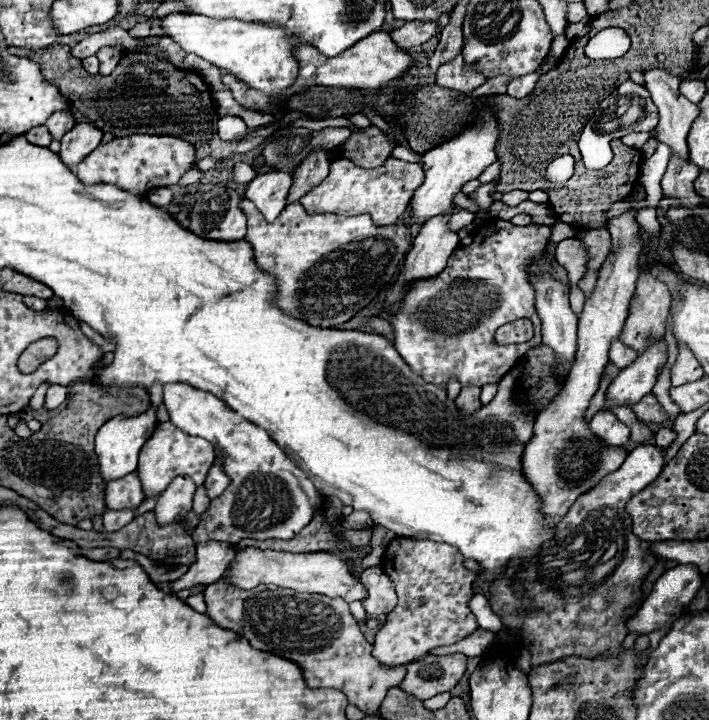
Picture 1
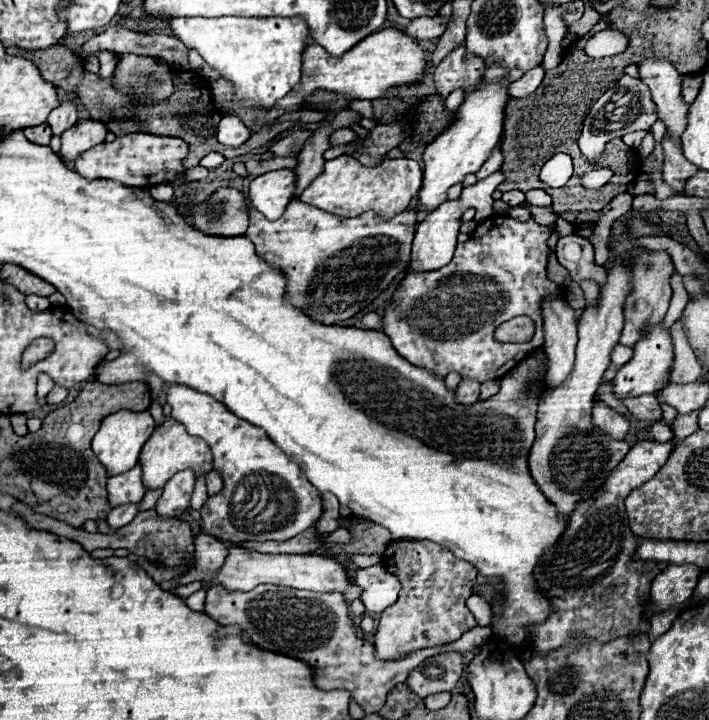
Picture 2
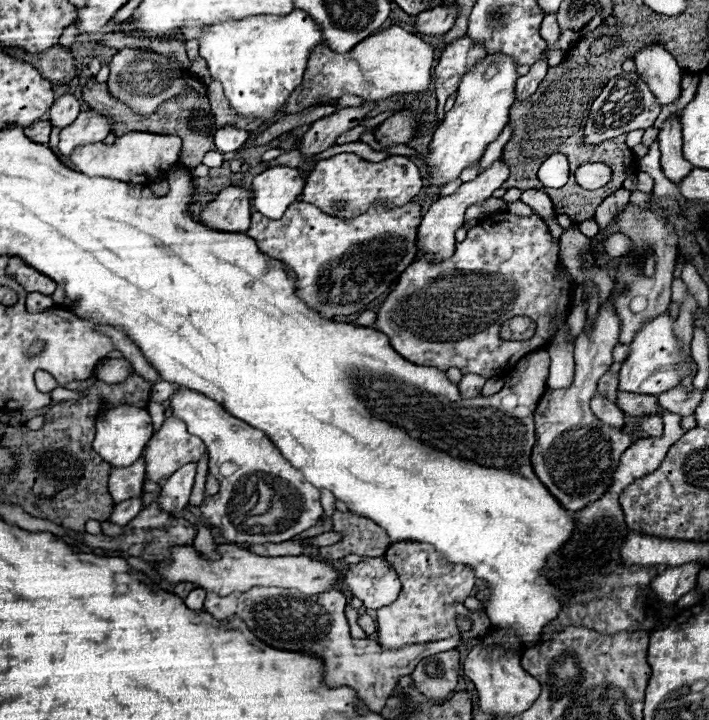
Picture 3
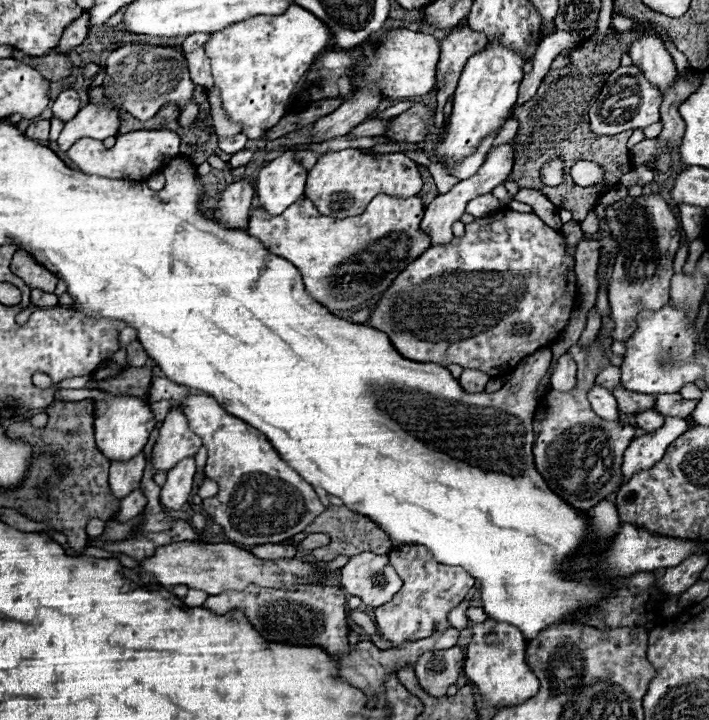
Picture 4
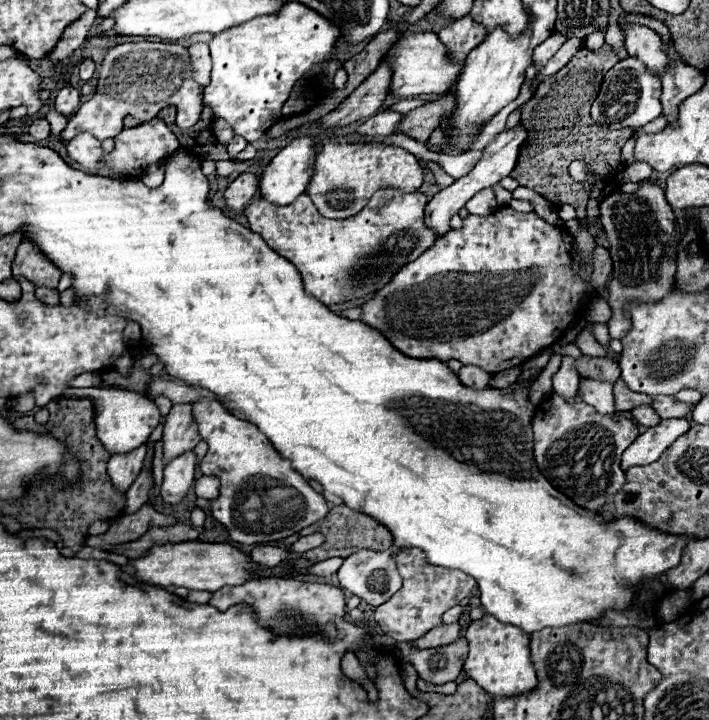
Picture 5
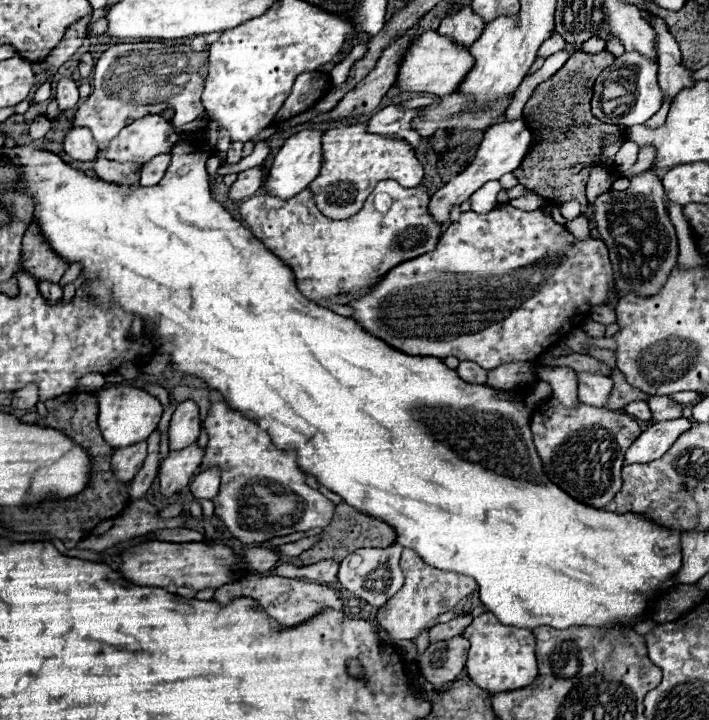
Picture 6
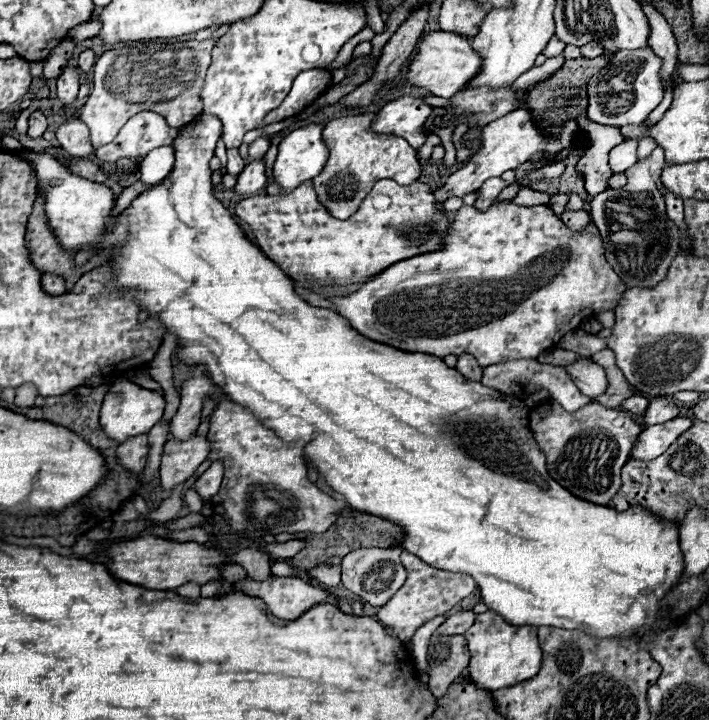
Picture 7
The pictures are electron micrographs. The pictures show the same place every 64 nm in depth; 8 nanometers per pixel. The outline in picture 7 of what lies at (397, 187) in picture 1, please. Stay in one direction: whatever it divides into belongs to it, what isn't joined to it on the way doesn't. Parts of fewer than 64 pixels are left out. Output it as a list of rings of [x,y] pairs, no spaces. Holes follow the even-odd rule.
[[[360,114],[360,116],[340,116],[324,126],[324,142],[330,150],[330,158],[324,170],[312,180],[318,200],[330,208],[330,214],[346,220],[358,206],[364,196],[372,190],[374,182],[382,178],[392,178],[398,184],[410,184],[420,178],[420,164],[416,150],[396,134],[376,134],[370,124],[376,114]]]

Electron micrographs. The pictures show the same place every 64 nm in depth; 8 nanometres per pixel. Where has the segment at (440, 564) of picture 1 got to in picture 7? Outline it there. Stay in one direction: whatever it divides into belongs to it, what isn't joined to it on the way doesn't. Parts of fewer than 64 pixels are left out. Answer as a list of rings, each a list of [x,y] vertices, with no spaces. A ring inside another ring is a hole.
[[[406,550],[402,552],[402,564],[404,564],[404,568],[408,572],[408,578],[406,578],[404,586],[380,608],[378,620],[384,626],[392,628],[394,634],[402,642],[408,642],[424,622],[448,612],[456,602],[470,596],[474,592],[474,588],[476,588],[476,582],[466,574],[446,572],[446,570],[438,570],[434,566],[428,566],[416,554],[406,552]]]

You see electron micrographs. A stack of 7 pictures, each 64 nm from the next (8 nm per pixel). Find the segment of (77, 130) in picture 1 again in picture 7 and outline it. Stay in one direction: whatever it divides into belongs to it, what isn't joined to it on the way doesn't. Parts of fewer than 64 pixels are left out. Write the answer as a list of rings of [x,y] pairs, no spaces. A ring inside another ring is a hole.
[[[188,40],[174,44],[140,44],[134,48],[118,48],[104,52],[94,64],[94,88],[86,104],[78,110],[78,118],[90,128],[90,142],[100,148],[116,138],[128,118],[140,110],[150,110],[172,126],[182,128],[202,112],[200,90],[206,70],[212,62],[212,48],[218,40]]]

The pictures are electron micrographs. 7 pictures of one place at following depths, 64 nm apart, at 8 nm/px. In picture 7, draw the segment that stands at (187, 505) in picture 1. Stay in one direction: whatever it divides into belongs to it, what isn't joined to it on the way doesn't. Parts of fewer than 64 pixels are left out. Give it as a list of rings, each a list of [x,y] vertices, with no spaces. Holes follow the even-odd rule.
[[[192,434],[186,440],[170,438],[164,444],[164,452],[160,458],[162,488],[172,490],[174,484],[188,480],[196,472],[196,468],[206,460],[208,452],[210,444],[200,434]]]

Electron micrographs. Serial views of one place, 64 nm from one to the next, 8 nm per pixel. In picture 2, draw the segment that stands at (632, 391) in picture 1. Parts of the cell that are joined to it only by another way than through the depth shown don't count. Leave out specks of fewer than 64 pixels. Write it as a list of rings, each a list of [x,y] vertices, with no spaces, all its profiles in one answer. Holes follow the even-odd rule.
[[[664,324],[650,326],[642,338],[634,344],[634,356],[618,370],[614,378],[614,394],[616,398],[626,398],[626,396],[642,396],[642,394],[656,394],[662,388],[670,384],[670,370],[674,364],[674,348],[672,348],[672,338],[666,332]]]

